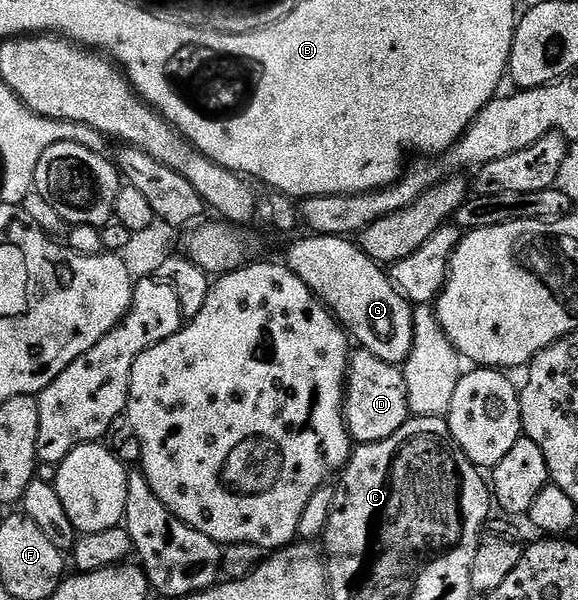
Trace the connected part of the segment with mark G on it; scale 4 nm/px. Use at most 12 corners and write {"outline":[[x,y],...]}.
{"outline":[[348,237],[284,261],[361,348],[405,366],[414,309]]}

